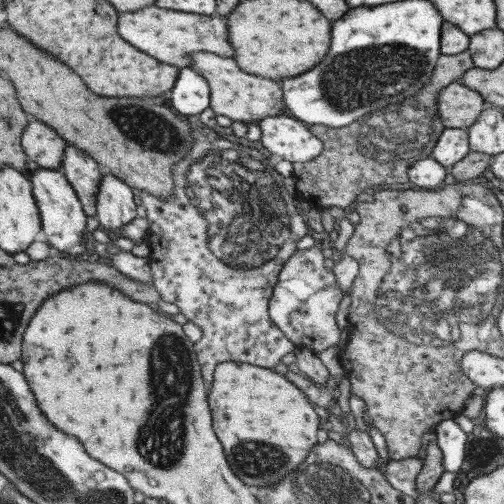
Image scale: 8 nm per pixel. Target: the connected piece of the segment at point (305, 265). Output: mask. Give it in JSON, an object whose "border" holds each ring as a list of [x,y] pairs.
{"border":[[[322,249],[299,250],[282,271],[271,300],[271,315],[299,348],[308,346],[314,352],[322,352],[331,346],[338,347],[341,341],[336,313],[343,295],[332,267],[326,265]]]}

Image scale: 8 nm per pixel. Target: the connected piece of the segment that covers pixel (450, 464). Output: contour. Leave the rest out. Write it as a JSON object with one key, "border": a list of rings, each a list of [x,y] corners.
{"border":[[[446,419],[436,426],[438,446],[441,448],[444,460],[444,471],[457,473],[466,466],[466,441],[468,433],[460,429],[454,419]]]}

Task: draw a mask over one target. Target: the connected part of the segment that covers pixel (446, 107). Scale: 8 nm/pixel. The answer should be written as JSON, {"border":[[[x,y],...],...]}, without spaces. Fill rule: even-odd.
{"border":[[[458,81],[442,88],[438,94],[442,126],[452,129],[468,129],[484,110],[482,95]]]}

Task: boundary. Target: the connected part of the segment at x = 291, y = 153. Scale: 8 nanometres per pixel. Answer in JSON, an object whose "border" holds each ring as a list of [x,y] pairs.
{"border":[[[290,114],[266,118],[260,124],[262,142],[270,152],[292,162],[308,163],[322,152],[322,142],[308,125]]]}

